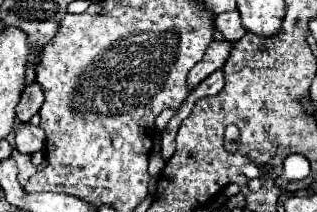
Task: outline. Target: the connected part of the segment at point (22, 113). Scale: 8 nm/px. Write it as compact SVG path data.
M31 83L29 87L25 87L25 91L21 95L21 101L17 105L17 119L19 121L29 121L39 111L43 99L45 99L45 95L43 95L39 83Z

